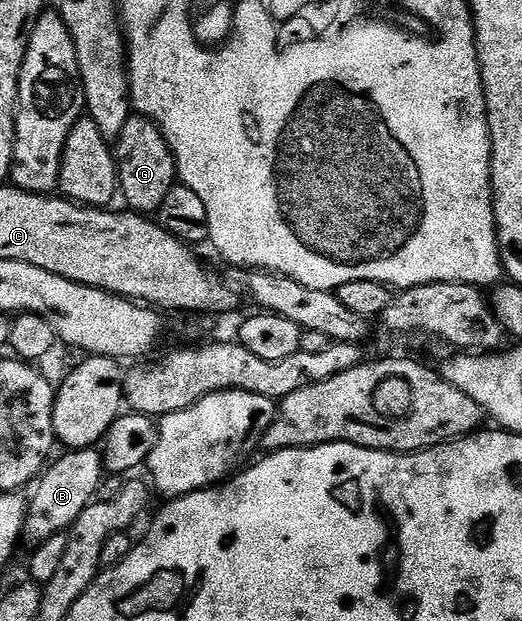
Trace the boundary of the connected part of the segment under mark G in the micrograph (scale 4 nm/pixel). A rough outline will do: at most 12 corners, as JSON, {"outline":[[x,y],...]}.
{"outline":[[151,119],[114,139],[118,193],[154,215],[177,185],[175,157]]}

